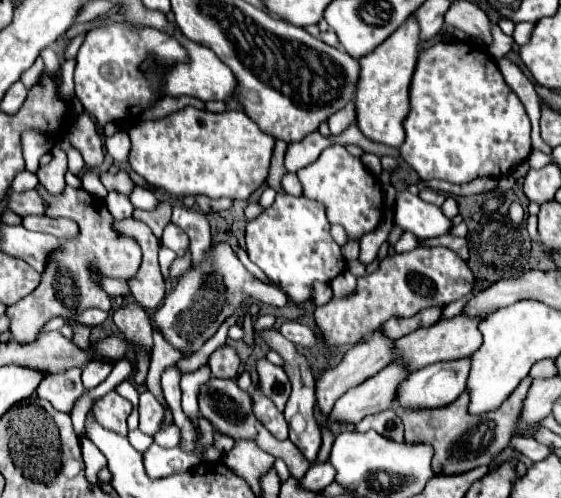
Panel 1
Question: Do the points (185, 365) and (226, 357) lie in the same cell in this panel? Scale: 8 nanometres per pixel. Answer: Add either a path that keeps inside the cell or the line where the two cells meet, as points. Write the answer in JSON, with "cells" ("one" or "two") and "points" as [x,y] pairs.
{"cells":"two","points":[[208,365],[210,355],[212,355],[212,353],[214,353],[216,349],[221,348],[223,345],[226,344]]}

